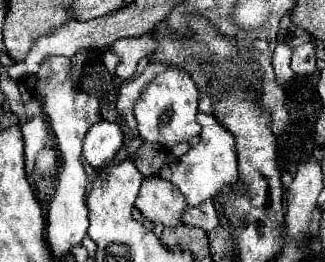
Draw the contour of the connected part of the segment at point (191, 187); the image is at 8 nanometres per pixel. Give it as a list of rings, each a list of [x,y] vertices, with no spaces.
[[[198,113],[198,123],[202,125],[198,143],[194,147],[190,147],[188,153],[184,153],[174,163],[174,175],[170,177],[170,181],[186,197],[188,205],[198,205],[206,199],[214,199],[222,191],[222,187],[232,185],[238,179],[234,137],[222,125],[218,125],[218,121],[212,115]]]

